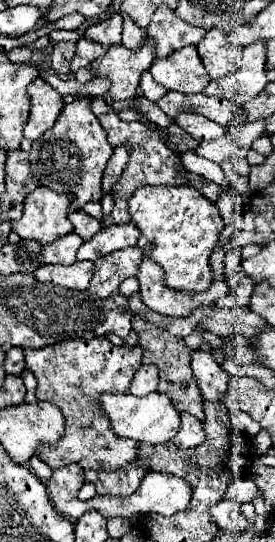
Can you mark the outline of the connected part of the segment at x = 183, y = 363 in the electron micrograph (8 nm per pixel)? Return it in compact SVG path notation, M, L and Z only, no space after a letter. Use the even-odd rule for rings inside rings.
M134 316L132 318L132 330L138 334L138 344L144 350L142 364L154 364L154 366L158 366L158 372L160 372L158 390L162 394L170 396L170 400L172 400L172 404L174 404L174 408L178 412L188 412L188 414L196 416L198 420L204 420L202 394L200 394L200 388L196 384L196 378L192 374L192 368L190 368L190 358L192 358L192 352L194 350L188 348L182 338L176 338L176 336L168 334L166 330L148 324L140 316Z

